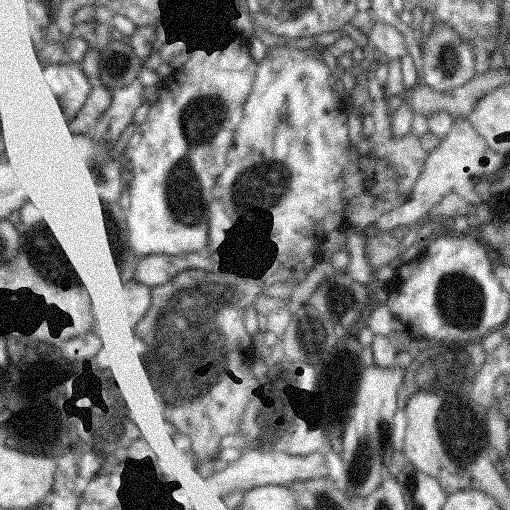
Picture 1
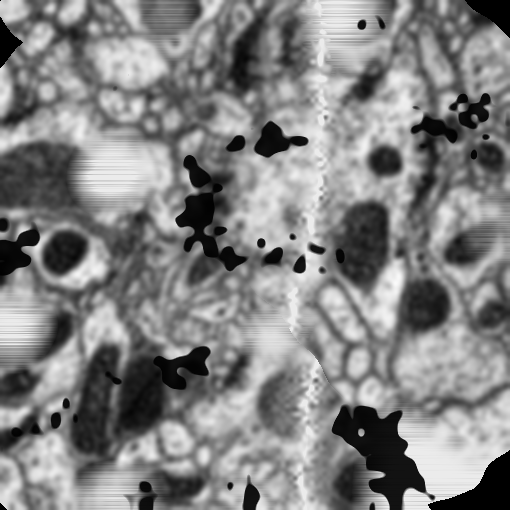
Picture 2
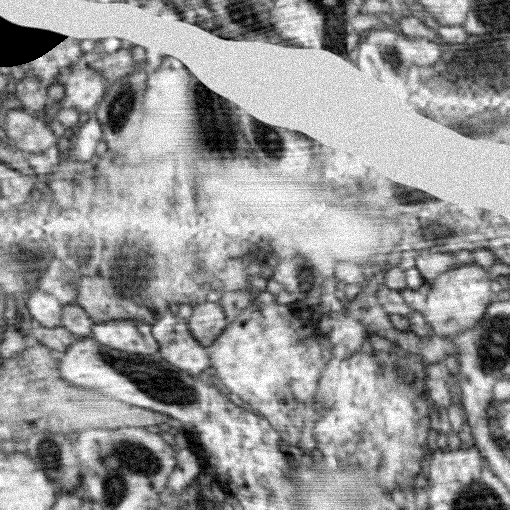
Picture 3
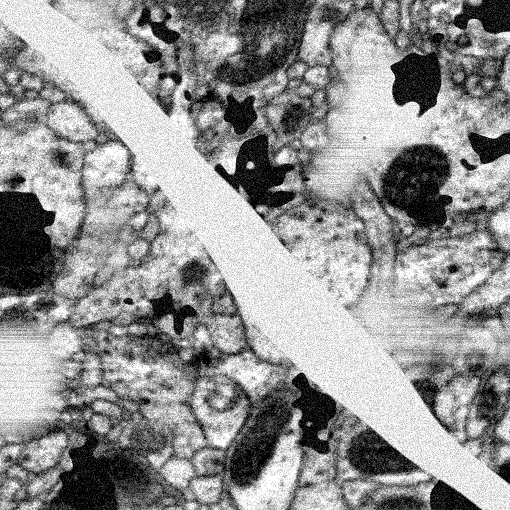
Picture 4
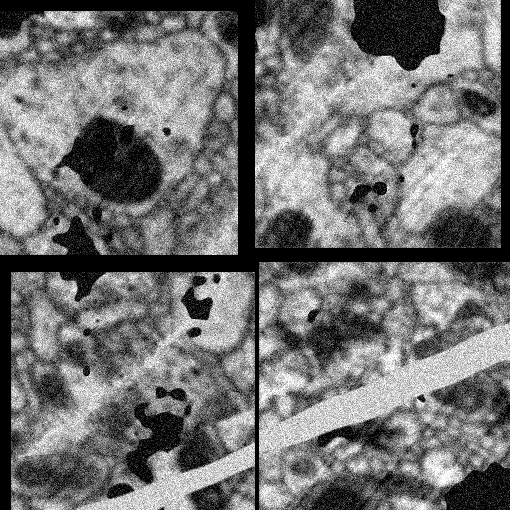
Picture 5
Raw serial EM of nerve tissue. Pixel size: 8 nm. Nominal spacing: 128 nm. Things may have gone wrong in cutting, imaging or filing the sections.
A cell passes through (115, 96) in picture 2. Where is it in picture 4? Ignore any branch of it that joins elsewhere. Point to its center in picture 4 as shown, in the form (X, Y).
(330, 8)

